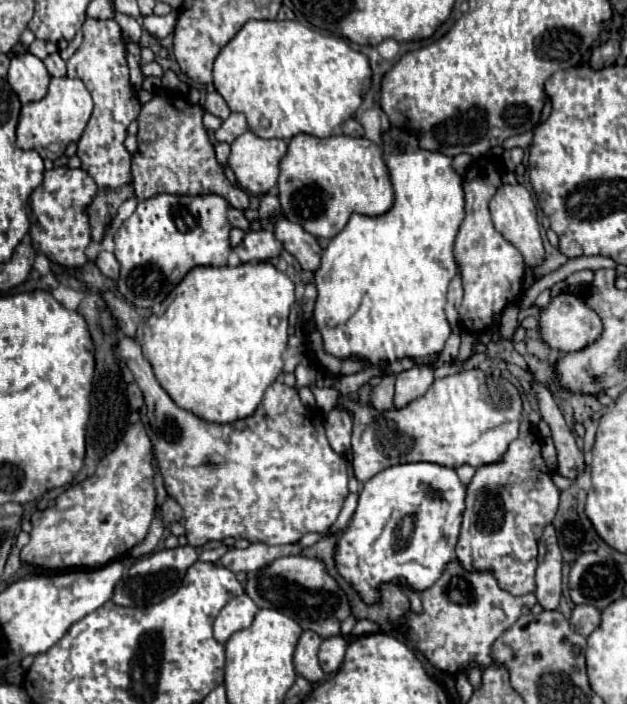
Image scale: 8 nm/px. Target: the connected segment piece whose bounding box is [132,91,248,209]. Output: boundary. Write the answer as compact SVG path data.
M156 91L154 99L142 105L138 115L138 153L132 157L132 177L136 199L144 201L158 193L174 195L222 195L230 207L248 209L248 193L232 185L214 157L214 145L202 125L204 109L184 97Z

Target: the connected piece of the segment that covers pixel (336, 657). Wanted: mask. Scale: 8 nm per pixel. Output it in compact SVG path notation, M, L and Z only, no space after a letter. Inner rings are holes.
M342 635L338 637L330 637L326 641L322 641L320 645L320 653L318 653L318 659L320 659L320 667L326 675L332 675L338 671L342 659L344 659L344 653L346 653L346 639Z

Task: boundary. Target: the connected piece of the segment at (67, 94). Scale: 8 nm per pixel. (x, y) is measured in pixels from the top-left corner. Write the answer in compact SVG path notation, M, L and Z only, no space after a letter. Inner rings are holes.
M54 77L50 81L50 89L44 99L22 107L18 129L16 129L16 137L18 137L16 145L20 149L40 151L40 149L50 147L52 143L64 143L64 145L74 143L84 133L88 119L92 117L92 111L94 111L92 97L80 79L70 79L70 77L56 79Z

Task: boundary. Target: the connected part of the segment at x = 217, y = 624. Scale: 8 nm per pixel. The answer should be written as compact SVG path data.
M240 595L228 601L226 607L214 619L214 639L218 643L226 643L232 633L250 627L256 611L258 607L252 603L248 595Z

